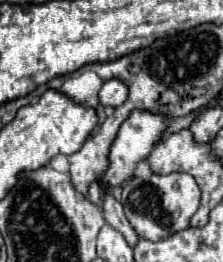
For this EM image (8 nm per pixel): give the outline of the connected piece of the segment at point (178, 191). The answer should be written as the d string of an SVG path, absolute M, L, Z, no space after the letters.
M170 173L170 175L156 175L150 177L132 177L122 185L122 199L124 213L130 221L130 225L136 229L140 237L146 237L150 241L166 239L182 229L188 227L190 217L196 213L200 203L200 189L192 175L188 173Z

